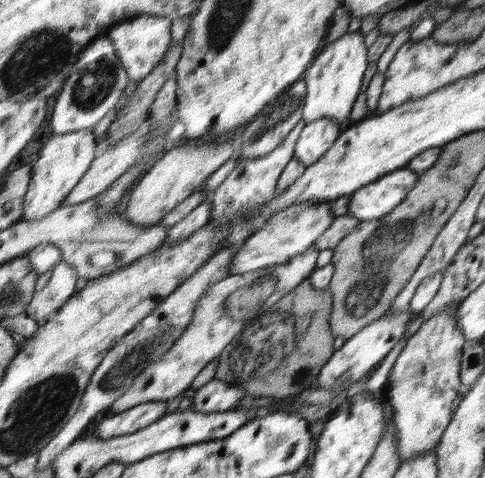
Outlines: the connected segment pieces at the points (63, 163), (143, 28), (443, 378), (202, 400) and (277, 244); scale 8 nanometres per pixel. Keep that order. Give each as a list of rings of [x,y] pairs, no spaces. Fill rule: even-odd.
[[[90,129],[53,134],[40,150],[40,158],[34,162],[30,185],[22,205],[22,215],[18,221],[36,222],[42,220],[46,214],[58,210],[91,168],[92,162],[95,161],[95,149],[96,142]]]
[[[141,14],[138,18],[119,24],[116,30],[110,30],[108,37],[111,38],[130,81],[139,83],[160,64],[170,48],[170,20],[160,15]]]
[[[450,303],[425,320],[418,331],[406,341],[406,345],[389,371],[386,391],[389,397],[390,417],[394,420],[394,428],[396,428],[397,449],[400,450],[402,461],[422,453],[435,452],[441,436],[448,428],[460,404],[461,398],[458,392],[461,385],[460,354],[462,354],[465,336],[457,324],[457,310],[459,310],[459,305]]]
[[[212,379],[202,388],[198,388],[194,395],[191,395],[194,399],[192,408],[196,412],[206,412],[206,414],[208,412],[224,412],[226,408],[234,408],[244,396],[244,391],[240,388],[232,388],[224,382]]]
[[[296,202],[296,205],[278,211],[276,215],[272,215],[270,219],[266,220],[264,224],[256,232],[252,233],[242,245],[242,248],[232,257],[231,268],[229,276],[235,274],[244,274],[251,272],[251,270],[259,270],[268,268],[269,266],[276,266],[288,262],[291,258],[298,257],[299,254],[306,252],[315,244],[316,240],[324,234],[335,221],[332,215],[331,202],[318,202],[318,204],[310,205],[310,202]]]

